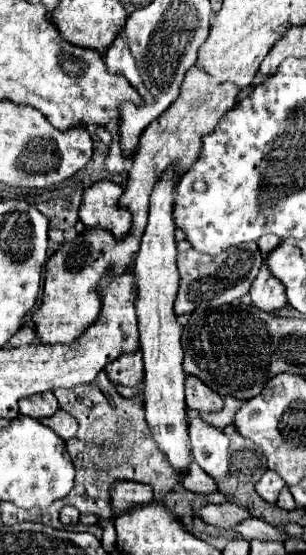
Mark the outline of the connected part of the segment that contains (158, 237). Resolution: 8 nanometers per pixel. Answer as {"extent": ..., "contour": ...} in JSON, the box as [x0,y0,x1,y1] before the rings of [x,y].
{"extent":[135,166,191,476],"contour":[[[171,166],[163,172],[159,182],[153,188],[151,204],[149,204],[149,222],[141,238],[141,248],[135,260],[135,276],[137,276],[137,316],[139,316],[139,334],[141,334],[141,354],[145,364],[145,420],[153,440],[157,442],[159,452],[169,460],[175,470],[181,470],[181,476],[189,472],[191,466],[191,448],[187,438],[187,404],[183,394],[185,374],[181,368],[183,362],[183,348],[181,348],[181,324],[173,314],[173,300],[179,288],[179,272],[175,264],[177,256],[177,240],[175,230],[177,224],[173,220],[173,206],[175,206],[175,190],[177,190],[177,176]]]}

